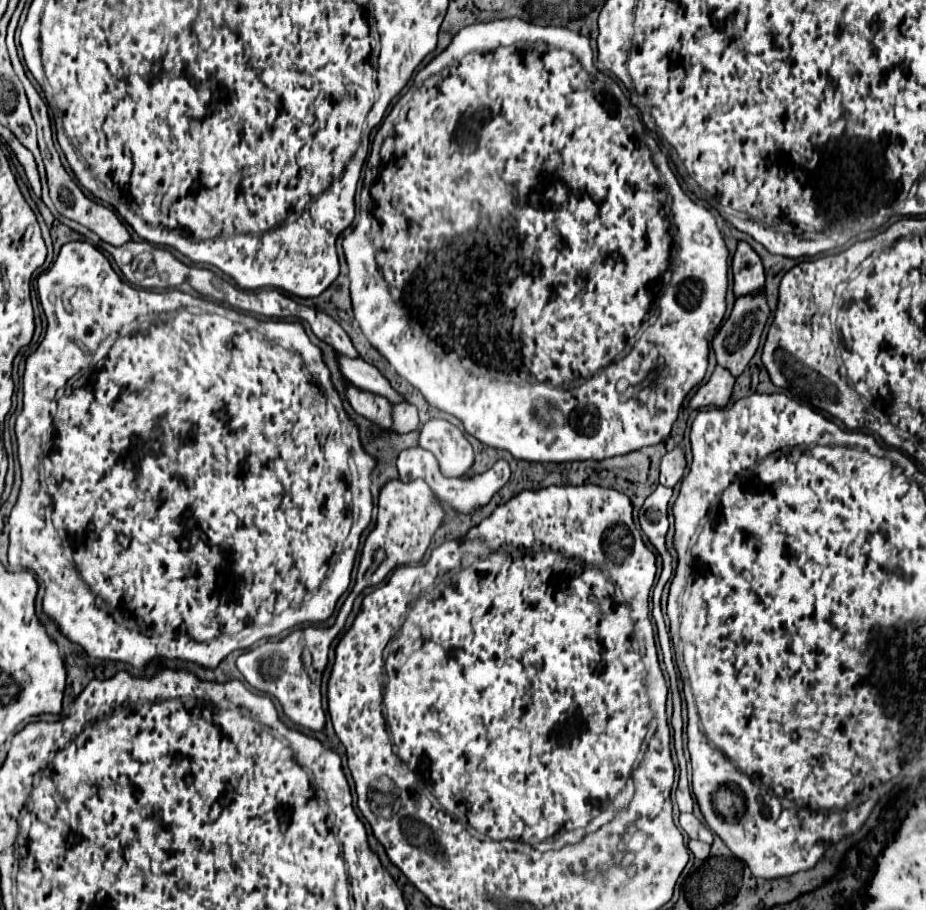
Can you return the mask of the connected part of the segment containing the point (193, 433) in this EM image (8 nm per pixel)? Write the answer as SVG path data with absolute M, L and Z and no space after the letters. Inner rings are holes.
M71 241L71 243L65 243L53 263L53 267L45 273L39 275L37 279L37 293L39 293L39 301L45 309L45 315L47 315L47 333L45 333L45 339L41 341L41 345L27 357L27 365L25 365L25 375L23 375L23 411L19 413L17 421L15 421L15 435L17 435L17 445L19 445L19 453L17 458L19 465L21 465L21 491L11 515L9 515L9 567L15 569L15 571L23 571L29 569L33 571L39 579L43 579L45 583L45 595L43 595L43 609L47 611L47 615L55 617L61 633L71 639L73 643L81 645L91 657L97 657L97 659L113 659L113 661L123 661L123 663L129 663L137 669L145 669L149 661L159 661L159 659L183 659L183 661L193 661L197 665L203 665L203 667L217 667L231 651L235 649L249 649L257 639L261 637L273 637L273 635L279 635L281 631L293 627L293 625L299 625L299 623L319 623L319 621L325 621L327 617L333 615L333 609L335 609L335 603L337 599L347 591L349 583L351 583L351 569L353 569L353 561L355 561L355 553L357 553L357 545L359 545L359 535L361 531L369 525L371 521L371 509L373 509L373 501L371 501L371 493L369 493L369 475L371 475L371 469L375 467L375 459L369 457L363 449L361 449L361 441L359 441L359 433L357 433L357 427L355 423L347 417L347 413L341 409L341 397L337 395L337 391L333 389L331 381L329 381L329 371L325 369L323 365L323 359L321 359L321 353L317 347L311 347L305 330L299 323L287 323L287 321L259 321L255 317L249 317L249 315L241 315L241 313L235 313L231 309L225 309L213 301L207 301L207 299L201 299L201 297L191 297L187 293L181 293L177 289L171 289L171 291L145 291L145 289L133 289L131 285L127 285L111 267L109 259L103 255L103 253L93 247L91 243L87 241ZM287 343L291 347L297 347L299 353L295 351L289 351L285 347L281 347ZM61 387L67 387L63 397L55 401L55 393L61 389ZM341 429L345 435L351 437L351 443L349 443L349 449L351 449L351 457L353 457L353 469L349 469L347 473L345 483L345 471L347 471L347 457L349 457L349 449L341 443ZM45 487L47 487L47 495L51 497L51 505L53 505L53 511L51 511L51 517L47 519L45 517Z

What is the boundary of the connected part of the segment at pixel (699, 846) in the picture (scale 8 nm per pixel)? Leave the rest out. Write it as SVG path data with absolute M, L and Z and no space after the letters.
M691 839L688 843L688 849L698 860L705 861L709 857L711 846L697 839Z

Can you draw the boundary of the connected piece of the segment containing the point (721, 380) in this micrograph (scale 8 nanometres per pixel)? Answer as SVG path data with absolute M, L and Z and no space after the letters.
M715 367L711 379L691 397L689 409L705 409L705 407L725 407L729 403L729 397L733 393L735 377L723 369Z

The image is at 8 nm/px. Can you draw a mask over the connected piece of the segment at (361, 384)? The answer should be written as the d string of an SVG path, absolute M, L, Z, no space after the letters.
M337 353L337 365L339 365L339 371L343 373L343 377L349 379L355 387L383 395L391 403L403 401L403 397L389 385L389 381L385 381L385 377L375 367L371 367L367 361L351 359L343 353Z

